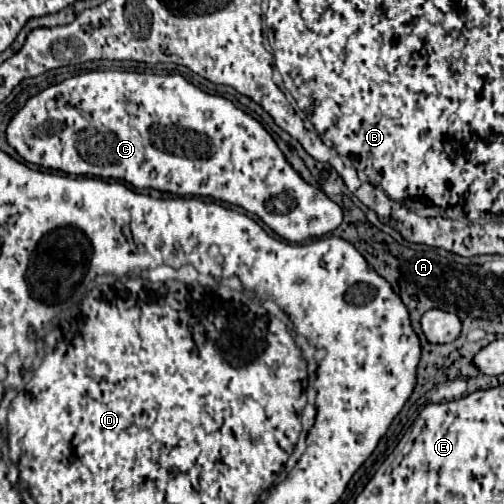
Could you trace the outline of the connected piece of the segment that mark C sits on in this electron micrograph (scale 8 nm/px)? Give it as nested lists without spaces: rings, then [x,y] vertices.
[[[89,71],[75,75],[31,97],[11,119],[7,141],[27,163],[45,169],[57,169],[69,175],[119,179],[135,189],[159,189],[181,197],[213,197],[217,201],[239,205],[291,243],[323,237],[343,221],[341,207],[321,189],[315,189],[301,179],[261,123],[237,109],[229,99],[199,91],[181,75],[127,71]]]

